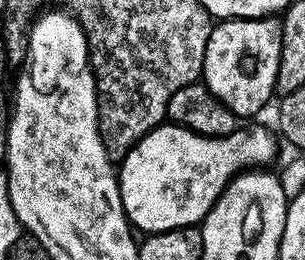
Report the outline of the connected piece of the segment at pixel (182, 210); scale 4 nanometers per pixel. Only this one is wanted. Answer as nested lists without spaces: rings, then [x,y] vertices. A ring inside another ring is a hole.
[[[169,121],[152,128],[120,159],[120,166],[116,171],[126,218],[142,233],[171,231],[177,227],[201,224],[234,176],[245,169],[265,168],[268,165],[265,163],[270,163],[277,157],[279,140],[275,132],[271,131],[266,127],[250,127],[247,131],[234,131],[223,139],[209,139],[183,127],[175,127]]]

